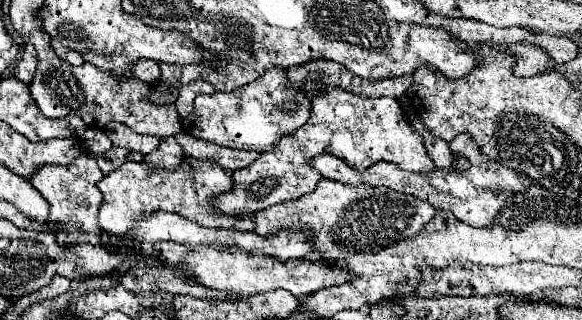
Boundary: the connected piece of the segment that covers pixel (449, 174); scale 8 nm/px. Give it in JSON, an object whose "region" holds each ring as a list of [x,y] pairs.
{"region":[[[466,134],[456,136],[448,146],[450,146],[452,152],[460,152],[462,156],[466,156],[470,160],[470,170],[468,172],[458,172],[454,168],[436,168],[430,174],[412,174],[412,172],[400,170],[396,164],[390,164],[390,162],[378,162],[364,172],[356,172],[354,168],[346,166],[346,162],[342,162],[340,158],[328,156],[328,154],[316,156],[310,164],[324,178],[338,180],[342,184],[352,184],[352,186],[356,186],[356,184],[386,186],[390,190],[398,190],[398,192],[410,194],[418,200],[424,200],[424,202],[432,204],[436,210],[450,212],[460,222],[466,222],[470,226],[486,226],[486,228],[490,224],[494,224],[494,218],[498,216],[498,212],[502,212],[502,208],[508,204],[508,200],[514,198],[514,194],[524,194],[524,190],[534,184],[526,174],[514,172],[514,170],[490,160],[488,156],[482,156],[480,148]]]}

